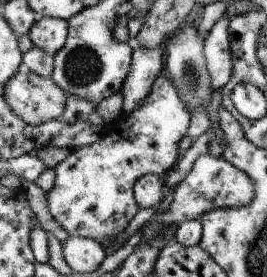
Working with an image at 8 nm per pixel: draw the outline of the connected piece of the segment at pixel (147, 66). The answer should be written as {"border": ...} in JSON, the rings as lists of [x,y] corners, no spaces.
{"border":[[[133,45],[133,66],[120,91],[123,96],[123,112],[130,114],[146,100],[154,81],[161,74],[161,69],[163,69],[163,57],[159,53],[159,48],[150,50]]]}

